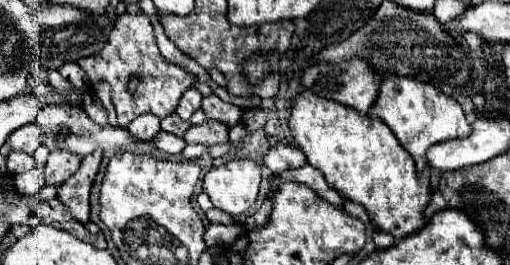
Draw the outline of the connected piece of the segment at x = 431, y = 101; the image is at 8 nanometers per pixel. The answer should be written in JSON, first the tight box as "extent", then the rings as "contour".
{"extent":[369,76,471,172],"contour":[[[409,76],[385,78],[381,84],[379,98],[369,114],[381,118],[393,130],[401,146],[413,156],[419,172],[429,164],[425,152],[433,144],[453,140],[453,138],[465,138],[471,134],[471,126],[465,118],[465,112],[455,98],[445,96],[441,90],[433,88],[431,84],[419,82]]]}

